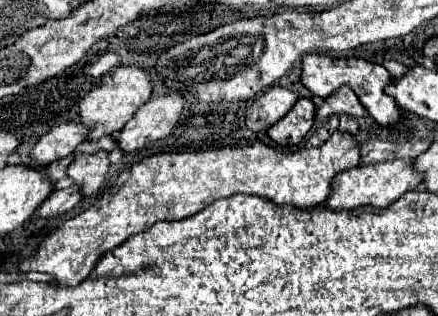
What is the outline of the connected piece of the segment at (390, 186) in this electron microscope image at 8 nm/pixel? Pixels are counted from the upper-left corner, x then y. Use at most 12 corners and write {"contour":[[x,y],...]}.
{"contour":[[411,161],[341,171],[325,207],[387,207],[421,183]]}

